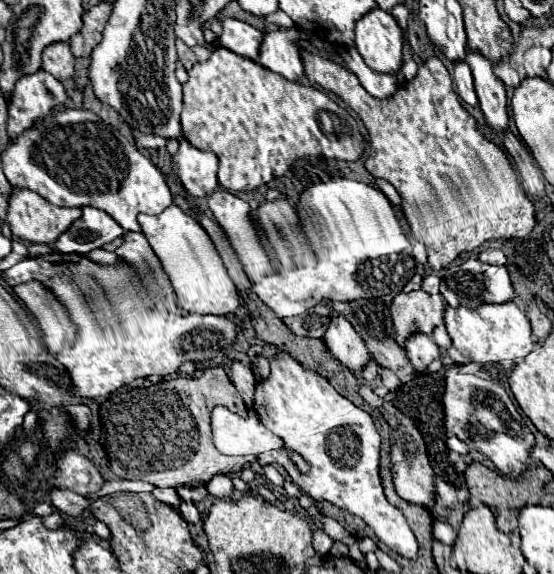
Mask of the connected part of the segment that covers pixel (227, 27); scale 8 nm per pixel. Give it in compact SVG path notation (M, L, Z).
M224 18L222 20L222 36L220 42L224 48L254 60L258 56L260 50L260 42L262 42L262 32L256 30L254 26L236 20L236 18Z

